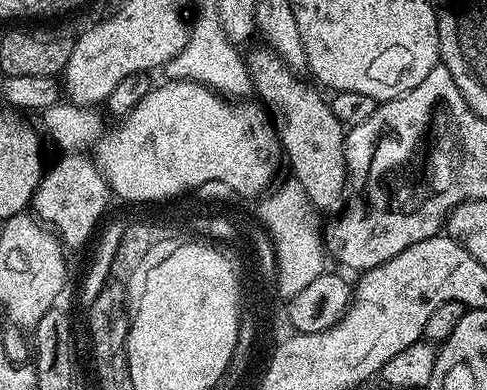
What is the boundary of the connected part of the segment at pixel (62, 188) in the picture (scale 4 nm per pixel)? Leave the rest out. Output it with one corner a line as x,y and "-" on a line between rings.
72,152
59,157
42,173
40,186
34,191
32,212
53,229
67,249
78,248
93,234
98,219
106,212
106,203
112,200
112,193
102,171
89,155

